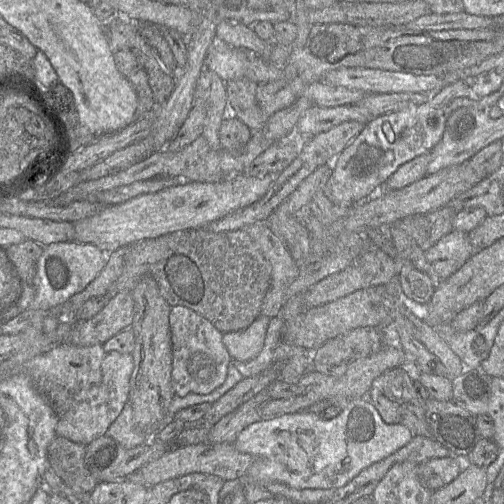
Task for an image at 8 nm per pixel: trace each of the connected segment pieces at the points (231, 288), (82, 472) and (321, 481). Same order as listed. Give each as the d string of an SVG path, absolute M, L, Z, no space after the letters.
M193 228L171 232L158 237L147 238L139 242L133 243L132 245L130 245L130 248L128 249L125 255L124 268L122 274L117 279L113 288L109 292L110 297L112 297L114 294L118 292L132 291L135 288L135 286L146 276L151 276L156 280L160 294L171 307L184 306L194 310L195 312L201 314L206 319L208 319L223 334L244 330L251 324L253 324L254 321L256 321L261 315L264 298L266 296L268 289L271 286L271 266L269 262L264 257L263 253L255 244L255 242L252 240L252 238L249 236L247 231L241 229L216 233L208 231L203 228Z
M56 436L48 446L48 463L66 485L90 493L98 484L85 464L86 445Z
M360 397L350 399L345 409L331 419L305 410L262 419L242 430L233 444L239 452L253 457L245 474L252 482L279 482L295 489L330 489L344 486L368 466L405 446L413 436L404 425L386 423L374 405L366 397Z

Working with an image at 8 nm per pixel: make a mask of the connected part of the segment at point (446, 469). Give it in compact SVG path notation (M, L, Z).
M450 455L420 463L417 474L422 485L434 492L456 479L460 474L460 467L455 456Z

